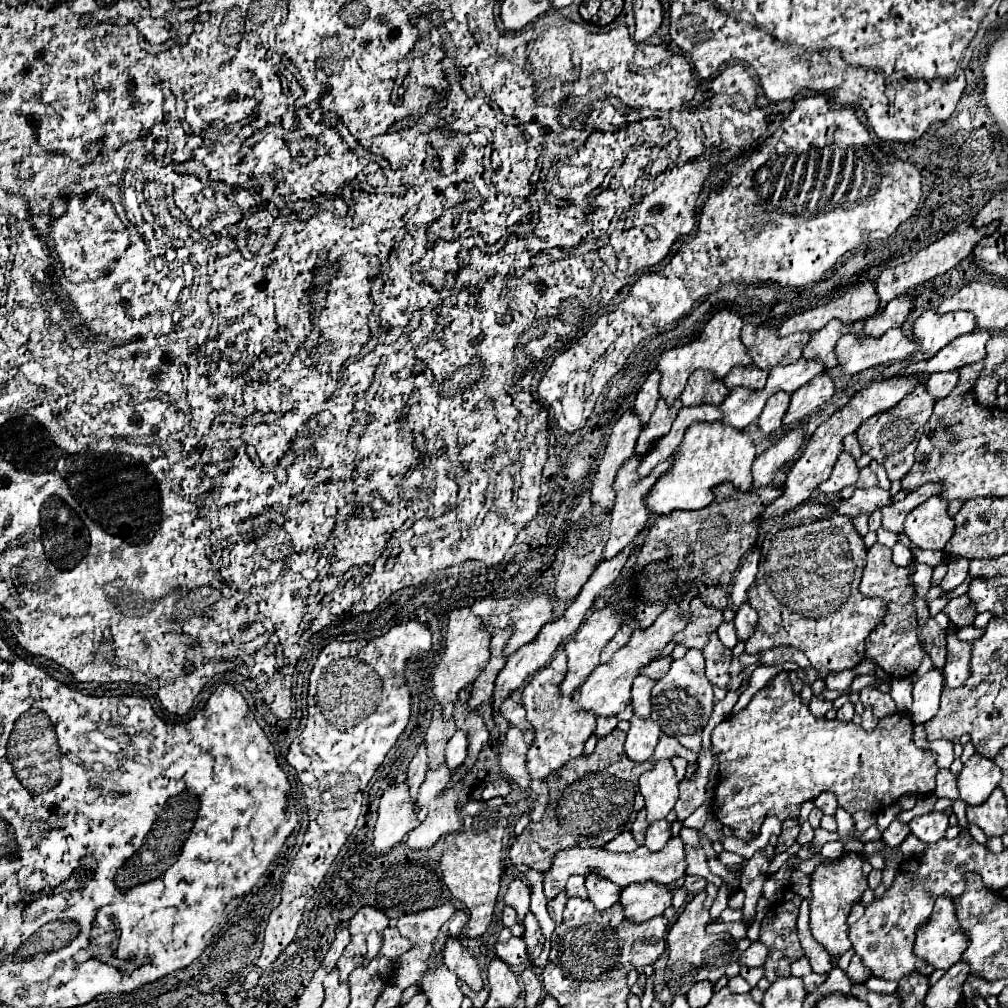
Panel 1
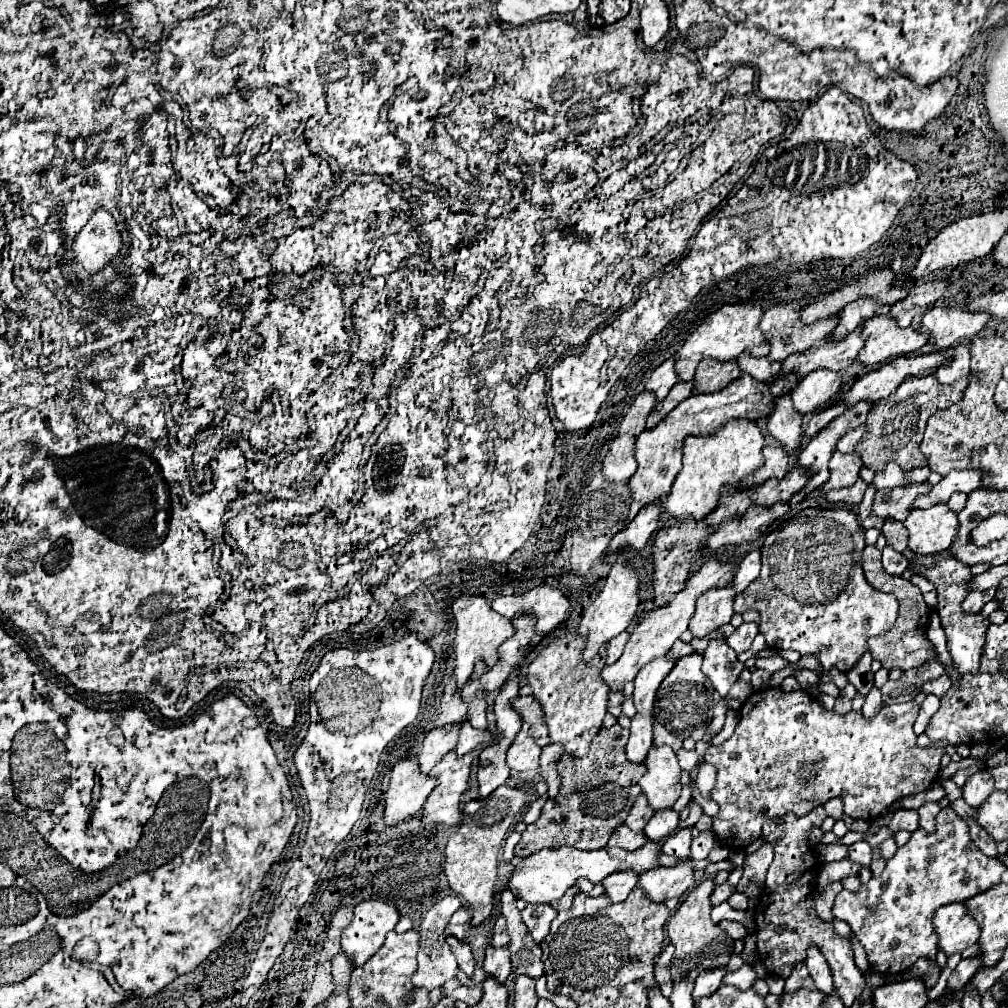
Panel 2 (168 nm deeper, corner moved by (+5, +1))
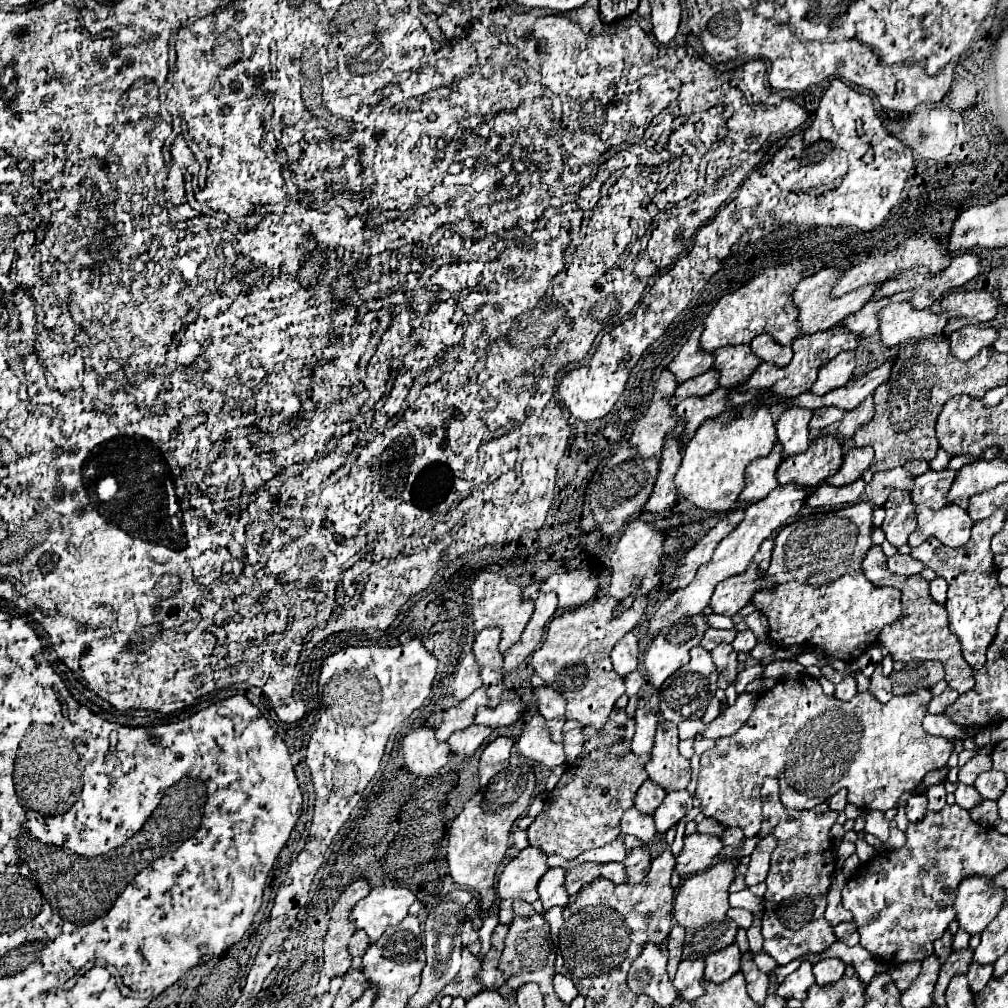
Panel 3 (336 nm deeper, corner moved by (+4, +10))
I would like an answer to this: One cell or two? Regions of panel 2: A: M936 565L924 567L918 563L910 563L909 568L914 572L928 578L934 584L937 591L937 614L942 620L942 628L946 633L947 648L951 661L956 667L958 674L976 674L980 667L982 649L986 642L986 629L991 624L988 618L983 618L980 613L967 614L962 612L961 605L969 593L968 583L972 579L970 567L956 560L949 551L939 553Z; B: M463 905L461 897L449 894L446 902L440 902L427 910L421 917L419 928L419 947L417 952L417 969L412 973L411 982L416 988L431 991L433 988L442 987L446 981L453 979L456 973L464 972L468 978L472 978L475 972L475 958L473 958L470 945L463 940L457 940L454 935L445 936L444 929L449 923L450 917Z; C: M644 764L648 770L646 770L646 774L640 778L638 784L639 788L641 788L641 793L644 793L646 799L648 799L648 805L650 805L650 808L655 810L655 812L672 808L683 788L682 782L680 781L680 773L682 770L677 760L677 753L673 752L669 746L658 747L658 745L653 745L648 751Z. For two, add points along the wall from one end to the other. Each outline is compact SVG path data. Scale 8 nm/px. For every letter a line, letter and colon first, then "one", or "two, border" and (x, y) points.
A: one
B: two, border (445, 936), (445, 942), (454, 956), (459, 969)
C: one

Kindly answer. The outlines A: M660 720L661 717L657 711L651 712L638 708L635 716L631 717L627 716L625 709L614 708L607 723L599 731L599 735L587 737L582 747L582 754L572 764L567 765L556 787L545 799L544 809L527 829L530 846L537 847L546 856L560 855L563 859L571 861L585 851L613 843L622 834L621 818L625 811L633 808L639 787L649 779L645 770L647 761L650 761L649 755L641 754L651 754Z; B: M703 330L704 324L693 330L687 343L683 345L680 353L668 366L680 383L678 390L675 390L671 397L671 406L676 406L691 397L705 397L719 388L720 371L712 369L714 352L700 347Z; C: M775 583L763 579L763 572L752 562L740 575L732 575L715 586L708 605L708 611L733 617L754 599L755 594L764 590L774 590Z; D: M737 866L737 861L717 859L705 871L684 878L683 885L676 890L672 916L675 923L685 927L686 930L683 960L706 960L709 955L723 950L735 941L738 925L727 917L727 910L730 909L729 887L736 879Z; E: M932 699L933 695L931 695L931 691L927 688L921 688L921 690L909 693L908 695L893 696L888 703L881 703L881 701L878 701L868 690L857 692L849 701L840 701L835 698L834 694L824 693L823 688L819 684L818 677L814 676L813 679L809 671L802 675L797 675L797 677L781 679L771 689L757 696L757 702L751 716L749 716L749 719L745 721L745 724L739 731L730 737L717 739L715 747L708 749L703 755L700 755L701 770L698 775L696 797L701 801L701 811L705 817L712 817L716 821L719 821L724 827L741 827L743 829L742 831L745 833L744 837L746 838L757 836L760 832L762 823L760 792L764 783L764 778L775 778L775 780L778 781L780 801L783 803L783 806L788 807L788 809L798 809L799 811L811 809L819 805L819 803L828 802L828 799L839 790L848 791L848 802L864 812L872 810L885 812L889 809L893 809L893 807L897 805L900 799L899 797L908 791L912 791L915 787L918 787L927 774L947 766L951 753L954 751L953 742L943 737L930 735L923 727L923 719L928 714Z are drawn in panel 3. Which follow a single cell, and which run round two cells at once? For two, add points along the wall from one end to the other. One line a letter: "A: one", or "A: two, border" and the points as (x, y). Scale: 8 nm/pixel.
A: two, border (634, 717), (635, 729), (630, 738), (629, 747), (632, 752), (640, 754)
B: two, border (711, 369), (709, 368), (680, 383)
C: one
D: one
E: one

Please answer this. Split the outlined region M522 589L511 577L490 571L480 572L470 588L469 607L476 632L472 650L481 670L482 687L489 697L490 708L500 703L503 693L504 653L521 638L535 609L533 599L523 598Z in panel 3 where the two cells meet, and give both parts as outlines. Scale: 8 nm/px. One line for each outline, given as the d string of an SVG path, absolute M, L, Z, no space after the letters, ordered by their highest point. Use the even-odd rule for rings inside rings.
M490 571L480 572L470 588L469 607L474 617L475 632L485 628L499 627L502 632L499 642L502 654L521 638L521 634L527 627L535 609L533 599L523 598L522 589L511 577Z
M499 627L485 628L476 632L472 647L480 668L482 687L489 697L489 707L495 708L500 703L503 693L504 654L499 649L502 632Z

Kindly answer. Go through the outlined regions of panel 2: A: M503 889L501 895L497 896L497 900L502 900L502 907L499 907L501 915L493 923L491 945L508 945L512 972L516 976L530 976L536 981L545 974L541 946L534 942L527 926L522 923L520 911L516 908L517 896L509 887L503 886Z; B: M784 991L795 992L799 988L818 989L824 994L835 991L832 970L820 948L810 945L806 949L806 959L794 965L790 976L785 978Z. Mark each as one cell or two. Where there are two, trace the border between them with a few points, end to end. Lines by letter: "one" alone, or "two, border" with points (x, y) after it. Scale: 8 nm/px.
A: two, border (501, 914), (509, 934), (507, 944)
B: two, border (805, 961), (806, 969), (815, 988)

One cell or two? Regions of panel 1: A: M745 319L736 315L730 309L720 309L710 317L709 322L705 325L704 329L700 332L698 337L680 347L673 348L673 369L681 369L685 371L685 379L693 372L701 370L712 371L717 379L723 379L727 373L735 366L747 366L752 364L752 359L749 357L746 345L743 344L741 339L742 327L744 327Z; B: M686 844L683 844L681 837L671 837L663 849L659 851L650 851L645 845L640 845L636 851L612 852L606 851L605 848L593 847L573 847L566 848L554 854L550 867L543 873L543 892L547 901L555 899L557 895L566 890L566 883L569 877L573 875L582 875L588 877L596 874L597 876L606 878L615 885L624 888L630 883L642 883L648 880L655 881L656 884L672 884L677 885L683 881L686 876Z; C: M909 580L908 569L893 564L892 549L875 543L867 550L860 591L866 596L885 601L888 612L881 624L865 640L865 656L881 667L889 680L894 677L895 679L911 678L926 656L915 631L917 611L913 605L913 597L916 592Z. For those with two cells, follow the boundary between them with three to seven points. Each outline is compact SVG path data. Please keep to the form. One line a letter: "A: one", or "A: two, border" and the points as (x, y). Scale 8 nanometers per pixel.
A: one
B: one
C: one

